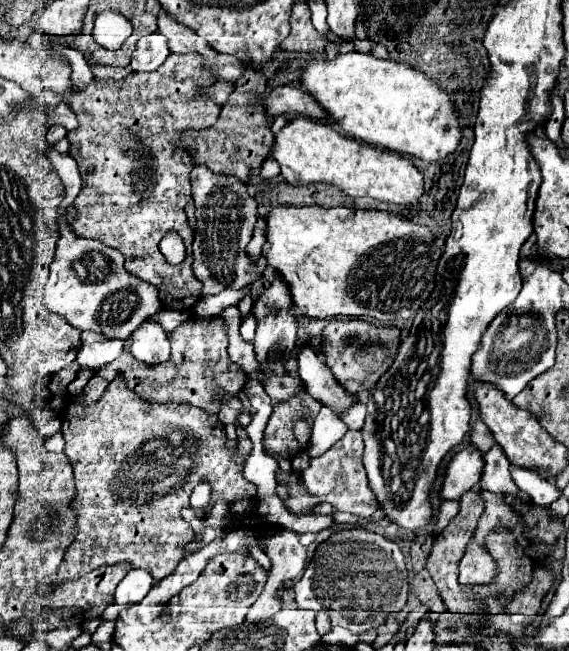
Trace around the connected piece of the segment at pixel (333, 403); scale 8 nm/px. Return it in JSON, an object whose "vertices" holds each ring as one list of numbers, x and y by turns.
{"vertices":[[304,347,298,353,298,373,306,385,306,391,316,401,330,407,336,415,346,411,346,407,350,407,350,403,354,403,354,395,350,395,342,389,342,385,334,379,332,371,326,367,326,363,320,359,320,355,314,353,312,347]]}

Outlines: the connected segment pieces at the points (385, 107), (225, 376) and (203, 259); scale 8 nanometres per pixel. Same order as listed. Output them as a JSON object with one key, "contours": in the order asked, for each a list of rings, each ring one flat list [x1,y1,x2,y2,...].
{"contours":[[[338,53,330,61,308,61,300,87,308,89,316,101,324,107,324,111,330,113,330,119,336,121,342,129,352,133,356,139,370,143,374,147,382,147,394,153,402,155,412,155,418,157,426,163,436,163,448,155,452,155,462,139,462,129,460,129,460,115,454,107,454,99,428,75,422,71,406,65,406,63,396,63,390,59,376,59,368,53]],[[192,317,182,327,176,327,168,334,171,344,171,356,166,363,160,365,144,365,132,357,128,349,122,351,122,355,112,361,108,367,94,373,94,377,88,381,84,391,74,397,82,399,86,403,96,403,96,399,102,397,104,389,116,375,126,375,128,387,136,391,142,399,152,403,172,403,182,401,190,403,194,407,200,407,208,413,218,413,214,407,214,401,218,399,222,405,226,405,226,395,238,397,240,389,244,387,246,373,228,357,228,339,226,339,226,327,222,327,222,319,202,319]],[[198,165,190,173,192,199,196,203,196,229,194,229,194,273,204,283,202,297,220,293,222,289,244,289,264,275,268,267,266,259,252,261,246,253,246,245,252,237,254,223,258,219,258,203,248,195,246,185,238,179,214,175,204,165]]]}

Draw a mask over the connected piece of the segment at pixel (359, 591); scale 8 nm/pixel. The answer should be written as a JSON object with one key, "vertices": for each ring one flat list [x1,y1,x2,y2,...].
{"vertices":[[364,527,338,531,328,541,320,543,312,561,306,565,302,579,294,585,296,603,300,609,312,611,358,611,368,621,352,621,352,633,380,627,388,613,402,611,408,597,408,571,404,555,394,541,370,533]]}

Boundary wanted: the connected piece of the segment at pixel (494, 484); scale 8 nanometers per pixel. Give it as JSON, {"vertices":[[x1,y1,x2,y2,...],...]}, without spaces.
{"vertices":[[492,447,486,455,484,455,484,473,482,479,478,481,480,491,490,491,490,493,512,493,519,496,523,502,531,500,530,496,518,489,510,477,508,471,508,459,502,451,502,447]]}

